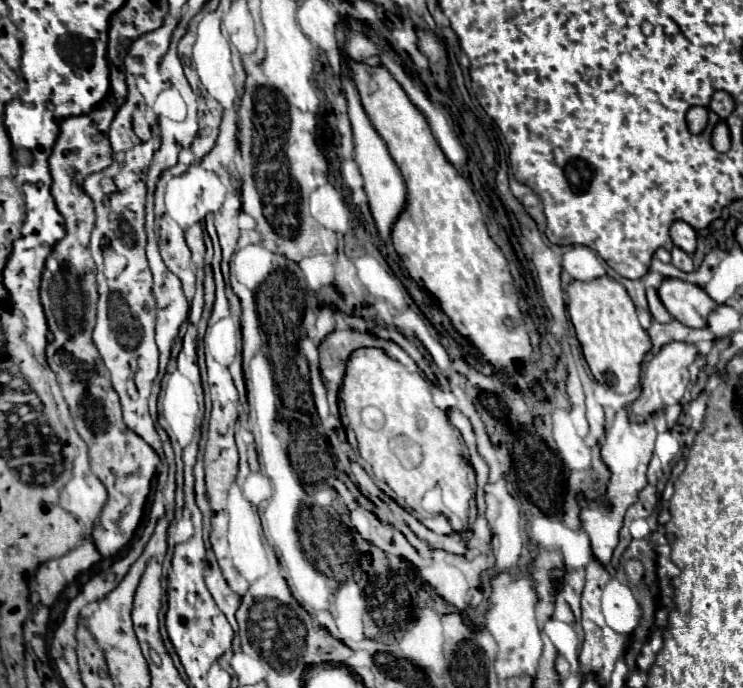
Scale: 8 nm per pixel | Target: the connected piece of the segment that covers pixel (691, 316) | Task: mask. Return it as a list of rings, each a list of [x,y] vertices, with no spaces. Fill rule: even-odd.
[[[666,278],[658,288],[658,296],[672,318],[690,328],[704,328],[706,314],[716,308],[716,302],[700,286],[678,278]]]

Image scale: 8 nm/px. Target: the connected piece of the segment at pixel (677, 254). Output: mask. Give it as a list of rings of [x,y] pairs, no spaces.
[[[672,248],[672,264],[678,268],[678,270],[684,270],[684,272],[692,272],[694,270],[694,264],[692,264],[692,256],[686,254],[684,250],[680,248]]]

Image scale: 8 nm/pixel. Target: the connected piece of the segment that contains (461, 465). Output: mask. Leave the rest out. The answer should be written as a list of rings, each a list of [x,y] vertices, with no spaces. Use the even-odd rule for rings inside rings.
[[[356,348],[352,360],[348,360],[340,398],[350,420],[348,426],[356,434],[358,452],[372,466],[374,476],[384,480],[416,512],[422,512],[424,494],[440,486],[444,504],[462,520],[466,530],[468,502],[472,498],[468,462],[462,456],[462,444],[454,436],[446,412],[432,402],[428,380],[392,360],[382,348]],[[368,408],[376,408],[380,412],[378,418],[368,416]]]

